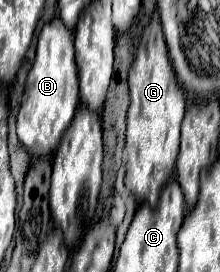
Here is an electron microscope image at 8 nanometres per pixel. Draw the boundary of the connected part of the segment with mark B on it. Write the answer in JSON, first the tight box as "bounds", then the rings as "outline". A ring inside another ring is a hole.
{"bounds":[17,16,79,156],"outline":[[[55,16],[47,22],[37,40],[37,52],[33,66],[27,74],[25,94],[17,116],[17,138],[19,142],[33,154],[33,156],[51,156],[71,124],[79,102],[79,70],[75,64],[75,50],[73,50],[73,32],[63,26],[61,18]]]}

